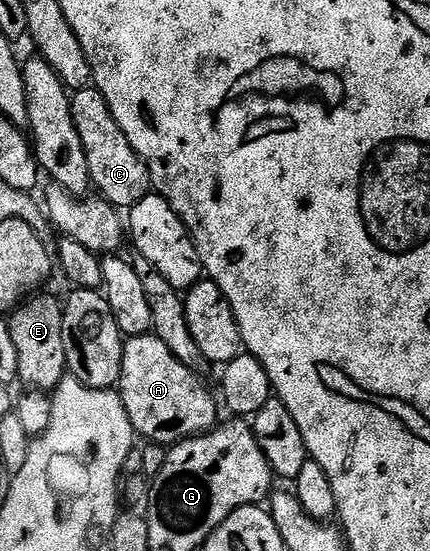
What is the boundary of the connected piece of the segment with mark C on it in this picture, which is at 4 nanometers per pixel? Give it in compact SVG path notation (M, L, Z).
M88 86L78 89L70 99L73 124L81 136L94 191L120 210L130 210L134 204L141 202L141 198L152 195L153 185L147 162L140 158L137 150L133 150L129 138L125 138L125 130L117 126L111 107L101 93L94 86Z

